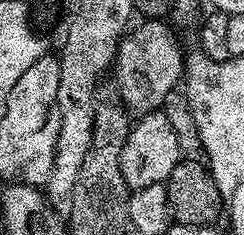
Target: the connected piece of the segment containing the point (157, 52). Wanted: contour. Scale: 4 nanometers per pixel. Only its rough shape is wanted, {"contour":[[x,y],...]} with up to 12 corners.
{"contour":[[160,19],[117,46],[111,75],[134,116],[162,110],[183,79],[183,50]]}

